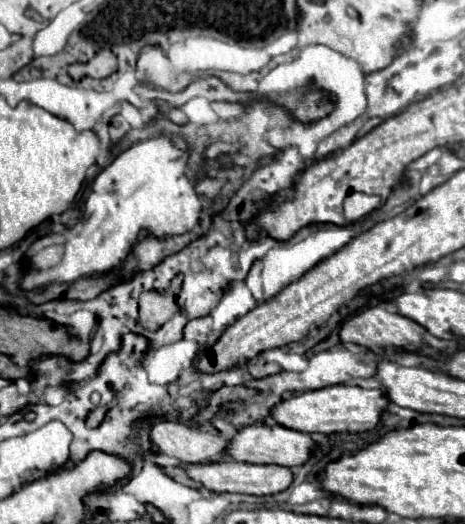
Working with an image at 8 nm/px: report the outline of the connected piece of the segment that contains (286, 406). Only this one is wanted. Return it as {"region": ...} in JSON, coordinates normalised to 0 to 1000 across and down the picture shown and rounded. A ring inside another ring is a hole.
{"region":[[[708,737],[673,748],[630,752],[626,760],[596,771],[583,786],[583,794],[613,817],[643,821],[643,824],[695,824],[695,828],[772,828],[806,821],[824,782],[841,771],[832,752],[824,744],[785,744],[772,737]]]}

